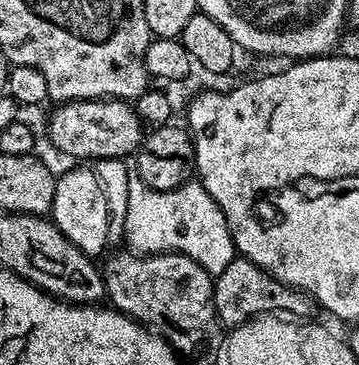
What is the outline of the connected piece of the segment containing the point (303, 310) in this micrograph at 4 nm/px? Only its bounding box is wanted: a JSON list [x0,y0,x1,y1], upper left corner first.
[214,258,320,330]

